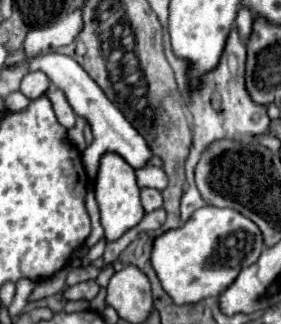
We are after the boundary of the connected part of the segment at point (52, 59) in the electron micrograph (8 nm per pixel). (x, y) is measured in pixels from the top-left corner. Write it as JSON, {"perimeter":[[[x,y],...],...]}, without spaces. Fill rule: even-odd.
{"perimeter":[[[44,54],[38,58],[26,58],[24,66],[32,72],[32,70],[42,70],[56,88],[60,88],[66,94],[66,100],[70,102],[72,110],[86,118],[86,122],[92,128],[94,134],[94,142],[82,152],[82,164],[89,178],[96,178],[98,173],[98,160],[104,152],[116,152],[120,154],[132,168],[146,168],[150,158],[152,158],[152,148],[148,144],[148,140],[124,118],[124,114],[106,98],[106,94],[100,90],[100,86],[82,70],[82,66],[72,60],[70,56],[64,54]]]}

